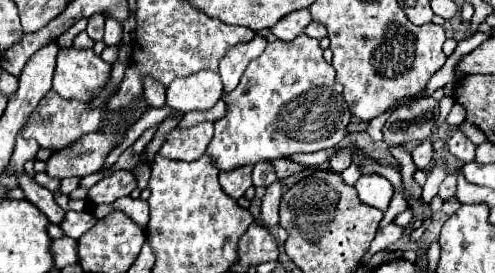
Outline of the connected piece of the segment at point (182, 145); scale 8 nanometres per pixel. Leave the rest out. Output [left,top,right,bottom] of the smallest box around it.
[159,121,213,161]

